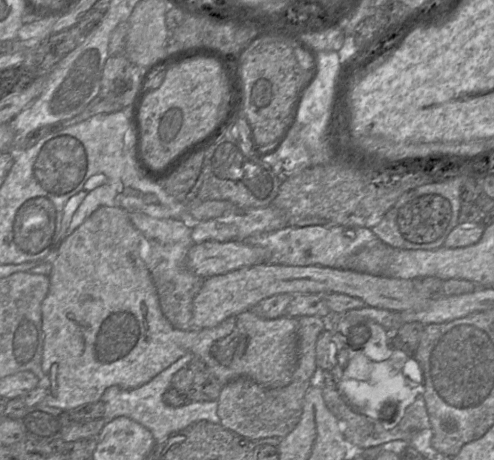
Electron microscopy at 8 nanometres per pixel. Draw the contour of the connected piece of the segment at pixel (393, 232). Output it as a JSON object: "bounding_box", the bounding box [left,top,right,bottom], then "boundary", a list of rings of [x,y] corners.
{"bounding_box":[371,175,464,250],"boundary":[[[464,175],[448,176],[442,181],[425,184],[404,193],[383,219],[371,228],[372,232],[381,243],[392,248],[432,250],[442,247],[449,233],[458,225],[464,182]]]}

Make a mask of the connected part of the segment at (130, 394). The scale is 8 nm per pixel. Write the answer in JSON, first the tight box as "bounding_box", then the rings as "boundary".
{"bounding_box":[100,354,220,443],"boundary":[[[185,354],[138,388],[131,390],[125,390],[118,386],[107,388],[100,398],[104,405],[103,419],[109,422],[120,416],[128,417],[147,428],[153,435],[155,443],[162,442],[169,434],[198,421],[220,423],[217,414],[217,400],[189,401],[178,407],[169,406],[163,401],[163,394],[171,387],[173,375],[181,368],[188,367],[192,357],[192,354]]]}

